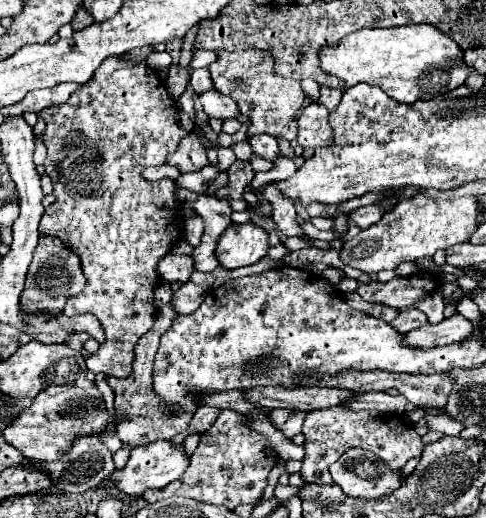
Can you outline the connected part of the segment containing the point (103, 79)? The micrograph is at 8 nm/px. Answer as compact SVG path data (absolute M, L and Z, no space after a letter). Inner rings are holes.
M119 57L105 59L93 79L83 89L71 93L67 103L51 105L43 111L47 123L43 133L47 147L45 173L53 181L57 199L45 209L39 233L59 237L81 257L87 287L67 301L65 315L91 313L105 329L105 343L85 359L87 369L93 373L127 377L135 357L133 347L153 327L157 317L153 301L157 265L181 239L183 219L179 217L181 205L175 199L175 181L163 179L149 183L141 177L141 171L149 165L163 165L181 143L181 137L185 137L187 131L177 123L177 111L177 101L169 97L163 81L157 79L157 71L145 61L123 61Z

